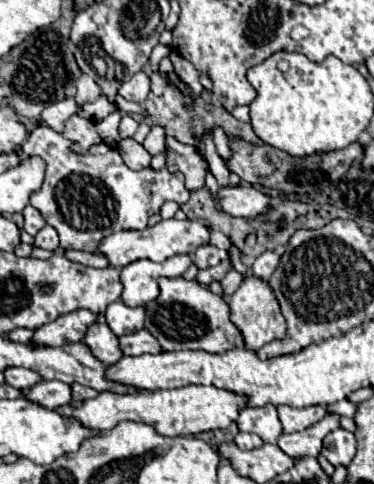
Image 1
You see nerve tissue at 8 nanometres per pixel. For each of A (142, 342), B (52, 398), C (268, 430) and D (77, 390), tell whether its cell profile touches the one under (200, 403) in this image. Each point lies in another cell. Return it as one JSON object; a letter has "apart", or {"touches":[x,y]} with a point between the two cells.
{"A":"apart","B":{"touches":[61,405]},"C":{"touches":[238,413]},"D":{"touches":[90,398]}}

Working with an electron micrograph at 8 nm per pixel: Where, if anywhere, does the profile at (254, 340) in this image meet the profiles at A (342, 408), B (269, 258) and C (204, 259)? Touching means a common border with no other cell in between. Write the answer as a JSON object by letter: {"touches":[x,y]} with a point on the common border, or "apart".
{"A":"apart","B":{"touches":[259,278]},"C":"apart"}

